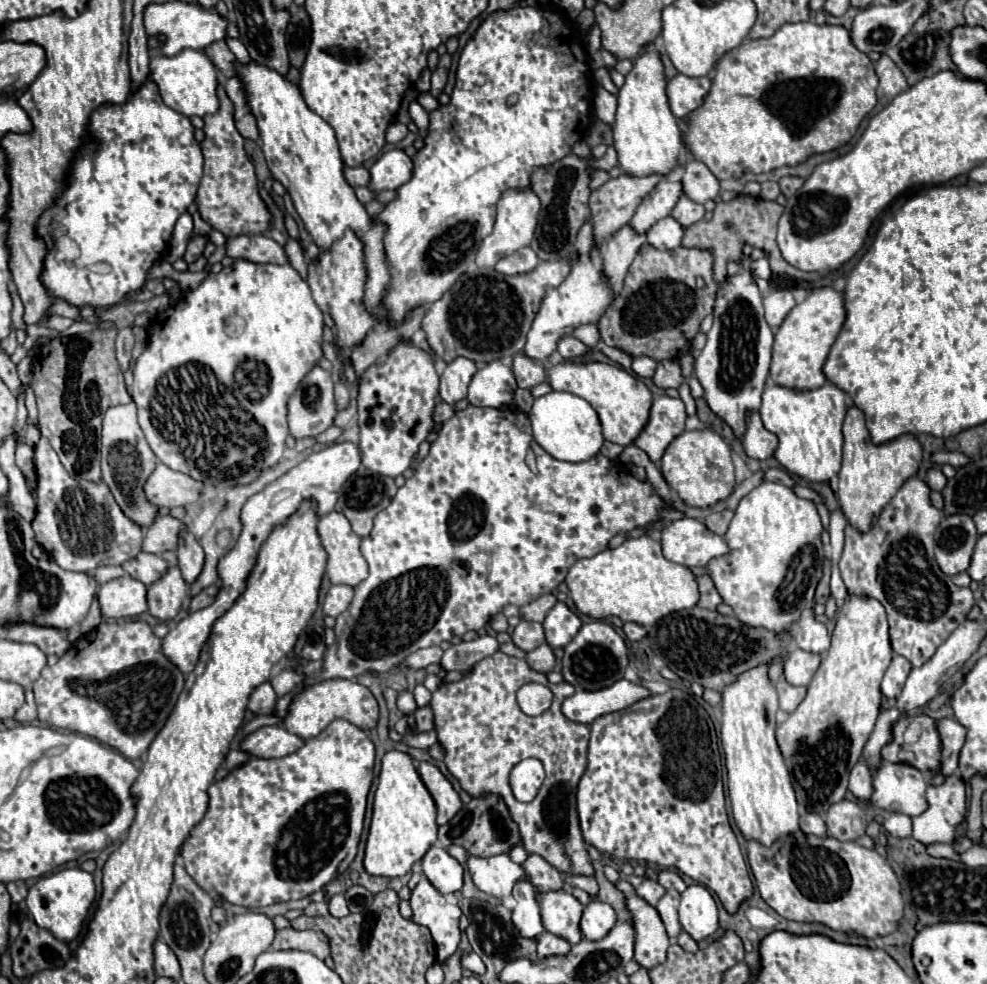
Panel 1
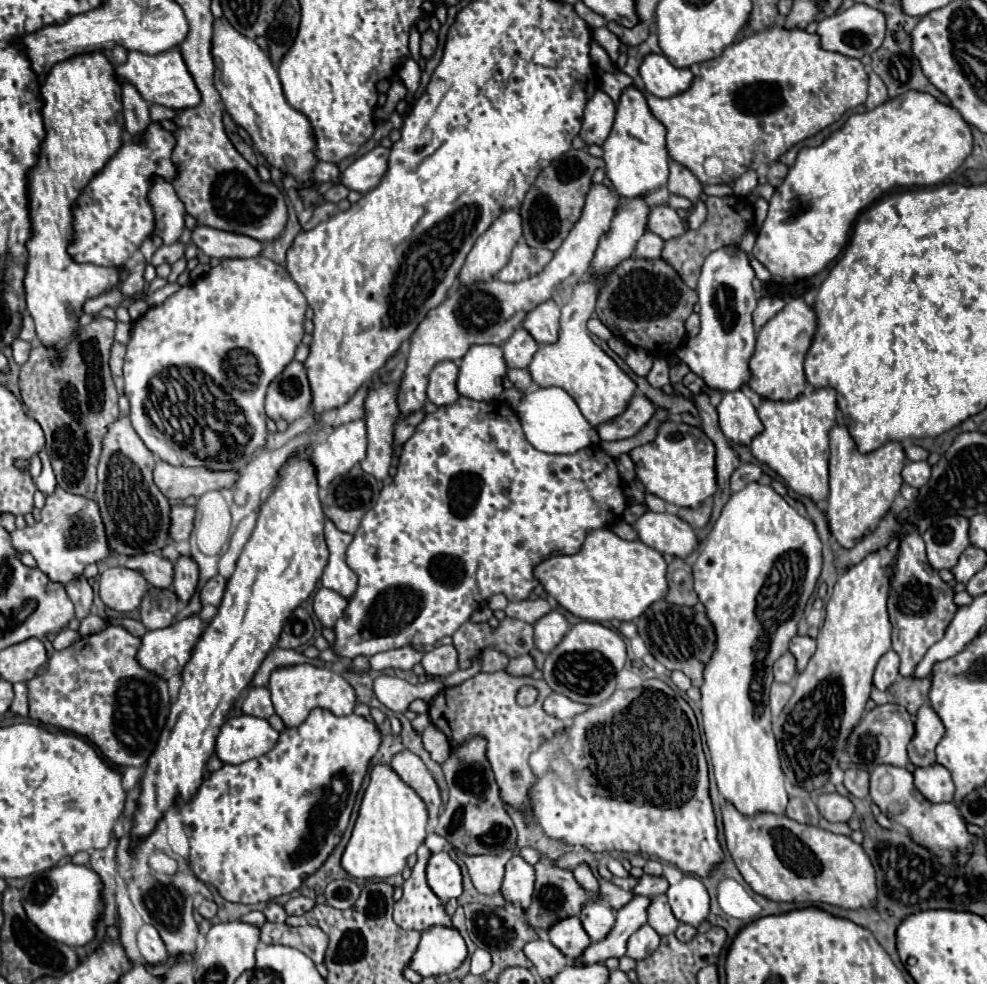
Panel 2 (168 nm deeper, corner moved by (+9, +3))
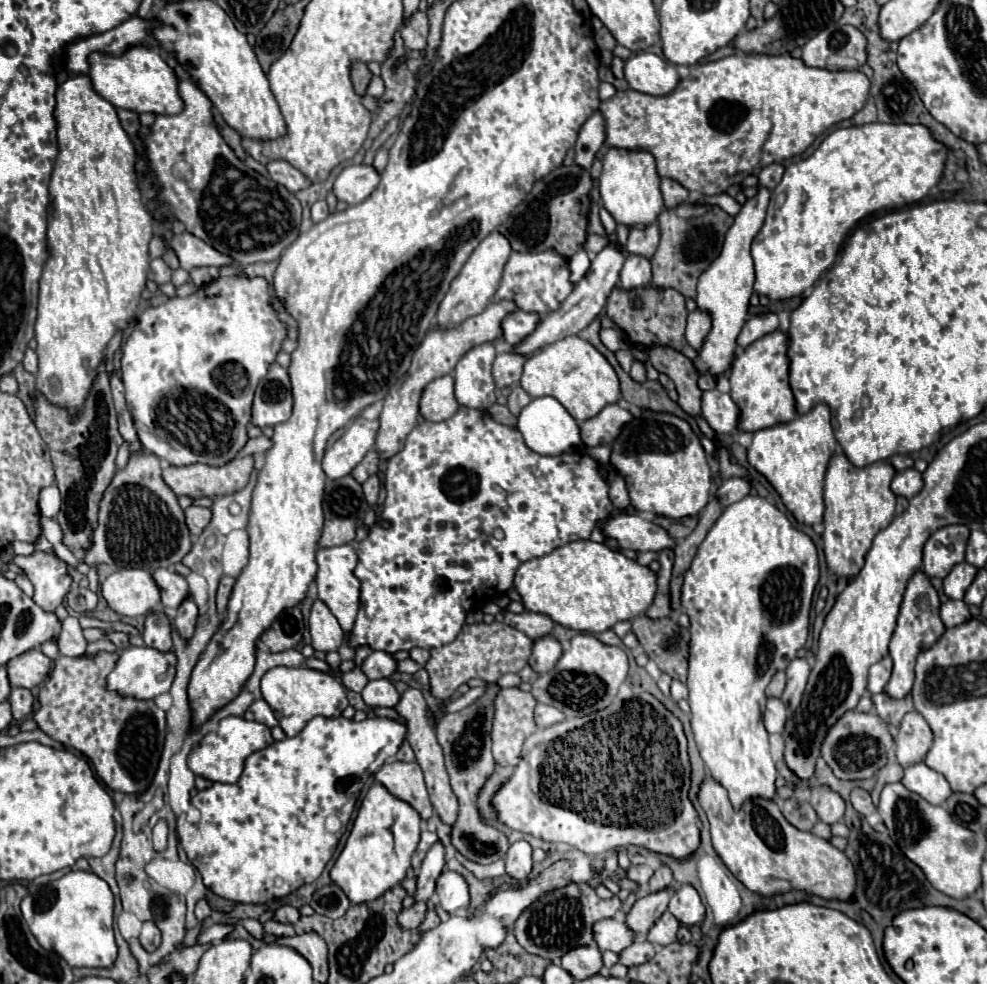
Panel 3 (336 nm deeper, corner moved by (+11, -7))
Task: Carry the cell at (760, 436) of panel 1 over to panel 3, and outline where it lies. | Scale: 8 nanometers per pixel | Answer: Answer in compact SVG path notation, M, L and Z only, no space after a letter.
M718 389L704 391L702 393L702 415L718 435L738 433L740 409L728 393L720 393Z

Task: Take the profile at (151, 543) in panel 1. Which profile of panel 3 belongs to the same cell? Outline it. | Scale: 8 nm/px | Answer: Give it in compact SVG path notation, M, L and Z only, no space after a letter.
M190 505L184 511L184 515L186 515L186 525L190 531L190 537L192 537L192 541L196 541L200 537L200 533L204 531L204 527L210 523L210 509Z

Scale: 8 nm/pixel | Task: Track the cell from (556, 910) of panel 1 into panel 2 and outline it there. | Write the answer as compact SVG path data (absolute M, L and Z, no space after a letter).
M570 917L568 921L560 921L560 925L554 925L550 931L550 941L570 959L576 961L584 955L586 947L590 947L590 937L586 935L584 927L580 925L578 917Z

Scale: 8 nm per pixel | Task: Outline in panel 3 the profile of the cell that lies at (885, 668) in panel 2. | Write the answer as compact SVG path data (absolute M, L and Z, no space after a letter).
M884 657L882 661L878 661L876 665L870 667L870 673L868 673L868 691L870 693L882 693L886 683L890 681L890 675L892 675L892 659Z

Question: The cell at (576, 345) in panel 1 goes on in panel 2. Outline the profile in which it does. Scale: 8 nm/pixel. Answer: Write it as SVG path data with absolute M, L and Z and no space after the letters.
M552 299L540 303L538 307L526 313L522 327L532 333L532 337L540 345L556 341L556 333L560 327L560 307Z

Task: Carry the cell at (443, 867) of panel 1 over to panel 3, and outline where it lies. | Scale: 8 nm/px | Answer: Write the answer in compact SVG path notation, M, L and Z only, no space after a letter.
M450 869L442 871L442 875L436 881L436 893L440 897L440 907L450 915L460 909L468 909L468 901L470 901L468 885L464 877L454 871Z

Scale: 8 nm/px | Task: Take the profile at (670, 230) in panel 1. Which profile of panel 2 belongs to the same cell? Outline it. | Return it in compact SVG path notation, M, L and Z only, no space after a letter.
M644 233L636 245L636 253L634 257L642 257L642 259L658 259L662 253L662 245L664 241L660 241L660 237L656 237L654 233Z

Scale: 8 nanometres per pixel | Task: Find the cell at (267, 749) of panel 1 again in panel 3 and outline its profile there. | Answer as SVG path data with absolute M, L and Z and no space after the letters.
M226 717L226 719L220 721L216 731L204 735L200 739L200 743L194 745L194 749L188 755L188 767L196 775L202 775L210 781L236 783L242 775L246 757L252 755L254 751L260 751L260 749L268 747L270 743L274 743L274 739L272 739L272 733L266 725L256 723L256 721L246 721L242 717Z

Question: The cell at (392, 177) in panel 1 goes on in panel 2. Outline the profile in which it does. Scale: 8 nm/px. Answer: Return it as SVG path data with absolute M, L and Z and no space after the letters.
M374 147L372 151L358 157L352 165L348 165L340 173L338 183L358 193L372 191L380 183L380 177L384 177L384 169L388 169L388 153L390 151L386 147Z

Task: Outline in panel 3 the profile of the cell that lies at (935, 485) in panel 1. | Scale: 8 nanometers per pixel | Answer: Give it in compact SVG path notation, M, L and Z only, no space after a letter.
M916 469L898 471L892 481L892 491L906 499L912 499L922 489L922 473Z

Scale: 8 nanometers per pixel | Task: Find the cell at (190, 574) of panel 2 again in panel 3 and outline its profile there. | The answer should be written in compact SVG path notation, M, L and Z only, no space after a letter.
M186 597L178 611L176 611L176 617L174 617L174 627L178 629L178 633L182 637L190 637L194 633L194 627L196 627L196 619L198 619L198 607L194 603L192 597Z

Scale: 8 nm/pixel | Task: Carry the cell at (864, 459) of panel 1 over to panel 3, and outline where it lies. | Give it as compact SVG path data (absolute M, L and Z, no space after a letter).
M844 453L832 455L824 480L822 541L828 567L836 577L854 577L862 569L864 555L868 553L876 533L890 525L896 507L896 495L890 489L894 473L896 469L888 461L878 461L870 467L858 469Z

